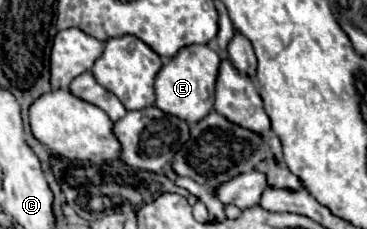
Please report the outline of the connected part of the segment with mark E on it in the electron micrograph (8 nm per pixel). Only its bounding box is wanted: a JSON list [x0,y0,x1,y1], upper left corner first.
[156,46,220,124]

